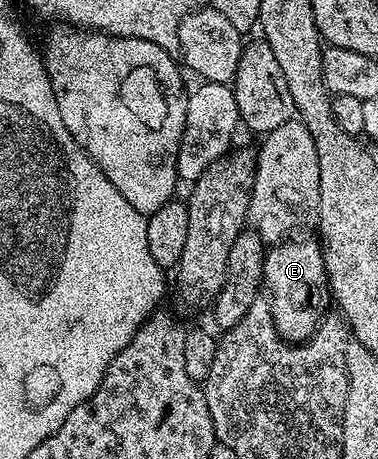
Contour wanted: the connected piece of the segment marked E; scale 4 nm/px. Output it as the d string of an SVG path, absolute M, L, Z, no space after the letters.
M314 237L311 238L303 238L300 242L284 240L272 245L263 256L263 281L266 289L271 289L269 301L273 324L288 344L306 342L328 313L329 291L323 248Z

